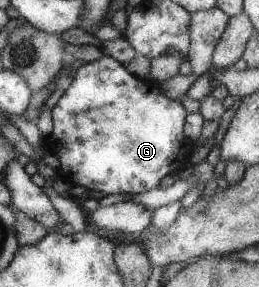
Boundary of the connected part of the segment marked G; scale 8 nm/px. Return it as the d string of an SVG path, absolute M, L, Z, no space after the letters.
M103 55L101 59L83 64L76 72L68 90L61 96L52 110L53 132L52 137L55 139L55 156L59 160L57 176L70 185L84 186L86 189L97 190L105 195L139 195L149 190L160 187L160 180L166 174L175 174L186 166L192 164L191 156L196 142L184 136L184 122L188 116L188 110L180 99L171 99L160 87L160 85L151 77L138 77L133 75L122 65L119 60Z

